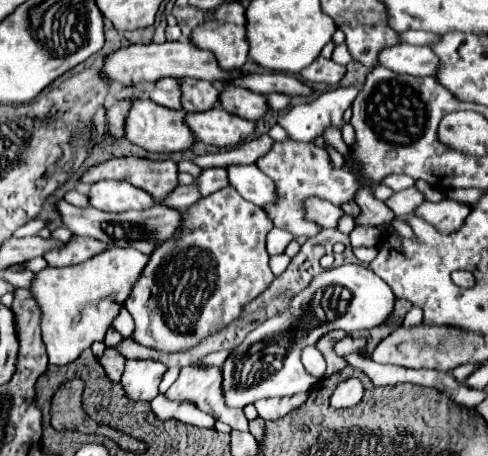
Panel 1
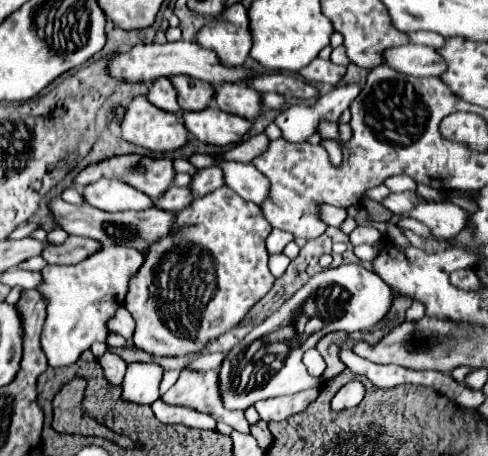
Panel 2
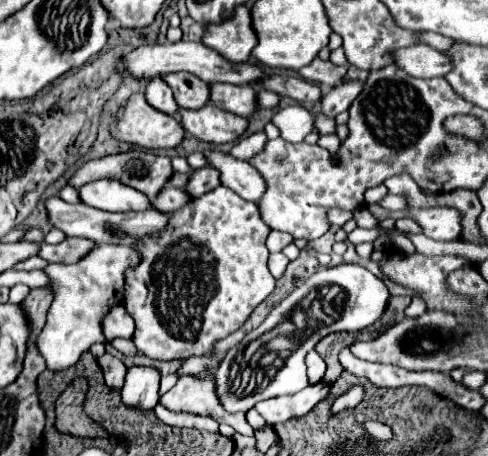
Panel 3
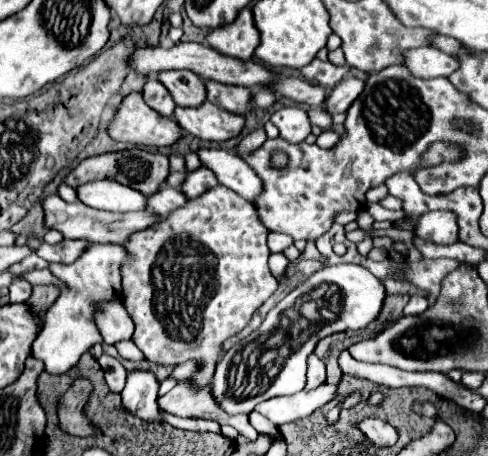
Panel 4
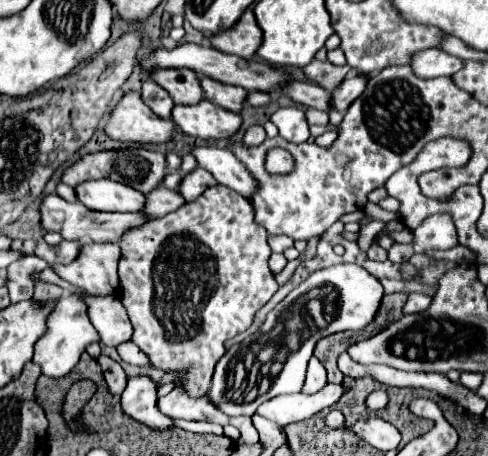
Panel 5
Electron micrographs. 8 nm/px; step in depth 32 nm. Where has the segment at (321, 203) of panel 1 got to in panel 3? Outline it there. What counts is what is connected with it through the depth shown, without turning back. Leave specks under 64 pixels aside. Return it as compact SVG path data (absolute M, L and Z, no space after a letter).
M328 208L328 216L326 218L328 218L328 222L332 226L342 226L346 220L352 218L352 214L346 212L346 210L340 210L340 208Z

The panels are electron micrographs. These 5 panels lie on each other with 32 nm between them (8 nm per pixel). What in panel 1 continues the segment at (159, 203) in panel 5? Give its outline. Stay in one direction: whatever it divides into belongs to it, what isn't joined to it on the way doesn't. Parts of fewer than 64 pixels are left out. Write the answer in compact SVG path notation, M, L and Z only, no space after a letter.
M190 184L190 186L178 186L176 192L172 192L172 196L168 196L168 200L164 200L164 204L178 208L178 210L188 210L200 198L202 198L202 194L200 194L198 186Z

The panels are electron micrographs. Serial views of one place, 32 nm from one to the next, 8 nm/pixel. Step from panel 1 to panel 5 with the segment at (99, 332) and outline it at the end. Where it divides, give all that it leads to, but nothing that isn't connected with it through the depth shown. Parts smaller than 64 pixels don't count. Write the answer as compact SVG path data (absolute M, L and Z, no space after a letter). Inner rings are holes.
M84 244L80 250L80 256L76 262L64 266L64 264L54 264L52 270L72 286L80 288L88 296L112 296L120 292L120 276L118 276L118 262L122 258L120 246L118 244ZM78 294L58 298L46 324L48 324L46 332L34 344L34 358L42 366L42 374L46 374L46 376L56 378L56 376L68 374L78 364L82 352L92 342L100 342L100 336L88 318L88 306L84 304L84 300Z

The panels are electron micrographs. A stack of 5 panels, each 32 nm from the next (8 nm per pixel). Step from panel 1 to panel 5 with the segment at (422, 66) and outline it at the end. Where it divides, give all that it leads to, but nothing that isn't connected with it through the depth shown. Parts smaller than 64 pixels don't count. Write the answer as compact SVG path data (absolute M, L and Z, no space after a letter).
M426 48L422 52L414 52L414 56L410 58L410 68L420 78L452 76L462 68L462 60L446 54L440 48Z

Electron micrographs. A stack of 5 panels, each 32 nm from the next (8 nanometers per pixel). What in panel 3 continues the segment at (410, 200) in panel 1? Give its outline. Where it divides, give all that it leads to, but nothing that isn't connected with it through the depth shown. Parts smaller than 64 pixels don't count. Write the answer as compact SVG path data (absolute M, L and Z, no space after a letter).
M388 194L382 202L382 208L386 210L408 210L408 200L404 196L396 196L396 194Z

